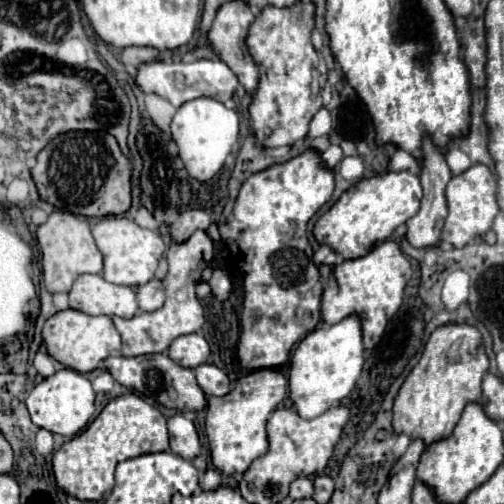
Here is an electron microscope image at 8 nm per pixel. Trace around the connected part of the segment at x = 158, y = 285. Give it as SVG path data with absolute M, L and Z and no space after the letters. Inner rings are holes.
M150 280L148 284L138 286L136 288L136 298L138 298L138 304L140 304L142 312L152 312L152 310L162 308L162 304L164 304L162 282L160 280Z

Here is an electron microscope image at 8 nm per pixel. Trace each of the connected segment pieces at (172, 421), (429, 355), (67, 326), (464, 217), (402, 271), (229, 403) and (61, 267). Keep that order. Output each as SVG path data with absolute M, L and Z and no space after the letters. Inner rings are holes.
M174 414L168 418L168 432L170 432L170 450L186 460L192 460L200 454L200 440L194 428L194 422L184 418L182 414Z
M462 322L462 324L444 324L436 328L424 346L420 362L412 368L394 400L394 430L398 434L408 434L410 438L422 438L426 444L450 436L456 422L460 420L464 406L468 402L480 400L482 378L486 372L488 372L488 356L484 350L482 334L476 326Z
M72 308L50 316L44 324L42 338L44 338L48 354L54 360L82 374L96 370L104 358L108 358L110 354L118 354L120 350L120 334L114 328L110 316L88 316Z
M474 164L470 170L454 176L446 186L446 200L448 200L448 218L442 228L442 240L452 244L454 248L462 248L474 236L482 236L490 230L494 216L498 214L498 202L494 198L494 174L484 164Z
M382 242L366 256L344 260L332 270L336 288L328 286L322 298L322 320L336 324L346 316L358 316L362 322L362 338L366 348L374 348L384 334L388 320L398 312L406 282L412 278L412 266L396 242ZM332 288L332 290L330 290Z
M256 370L234 382L234 388L226 396L210 396L206 404L206 436L210 444L212 464L224 472L246 472L254 458L268 452L266 422L268 416L286 396L286 378L278 370Z
M52 212L50 218L38 226L36 232L40 250L42 250L42 270L44 286L48 292L68 292L72 282L80 274L100 274L102 272L102 254L92 238L90 226L84 218L74 216L72 212Z

